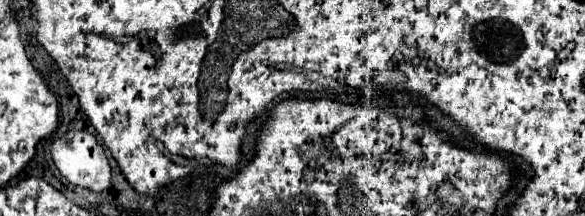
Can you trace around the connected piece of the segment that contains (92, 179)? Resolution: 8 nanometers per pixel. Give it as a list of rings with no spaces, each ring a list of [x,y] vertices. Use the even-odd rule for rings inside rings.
[[[84,130],[66,132],[66,146],[54,152],[54,164],[72,184],[94,192],[110,186],[110,166],[102,146]]]

